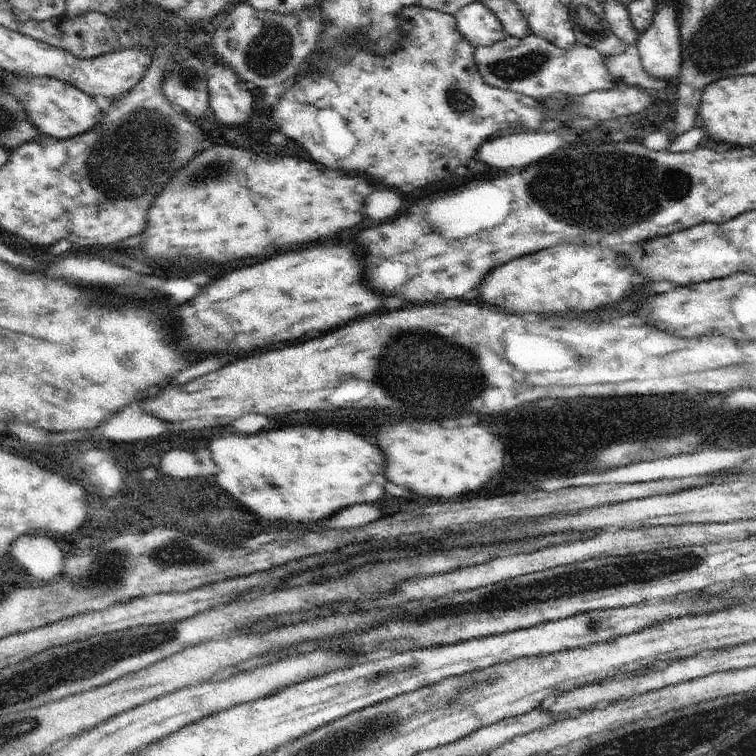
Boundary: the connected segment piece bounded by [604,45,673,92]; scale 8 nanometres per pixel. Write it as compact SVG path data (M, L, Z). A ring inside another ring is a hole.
M636 45L628 47L620 54L610 56L604 55L604 64L616 79L619 79L630 86L644 88L648 91L659 90L662 92L672 78L653 78L642 68L639 50Z

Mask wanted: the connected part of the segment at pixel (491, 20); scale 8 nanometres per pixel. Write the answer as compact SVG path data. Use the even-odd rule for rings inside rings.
M474 1L472 4L460 8L455 14L456 26L460 34L475 47L492 46L509 36L488 6Z

